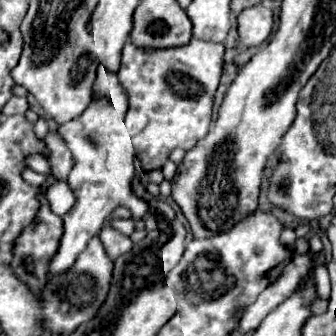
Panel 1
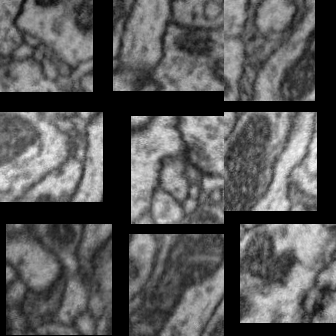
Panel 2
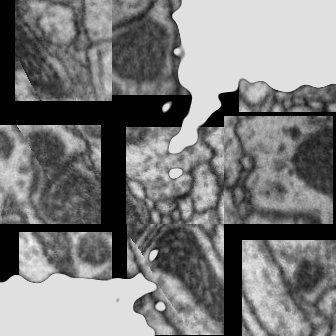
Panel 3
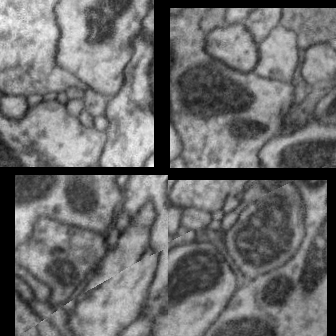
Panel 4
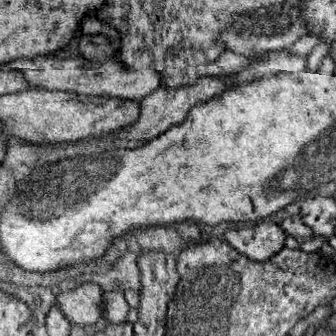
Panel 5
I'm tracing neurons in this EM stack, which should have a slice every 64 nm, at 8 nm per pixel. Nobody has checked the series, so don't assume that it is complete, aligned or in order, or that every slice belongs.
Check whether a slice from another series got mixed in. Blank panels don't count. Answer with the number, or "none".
5

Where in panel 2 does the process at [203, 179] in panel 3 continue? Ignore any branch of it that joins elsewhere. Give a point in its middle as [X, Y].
[175, 182]

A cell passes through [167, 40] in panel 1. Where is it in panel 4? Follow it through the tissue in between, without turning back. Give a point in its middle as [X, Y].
[234, 46]

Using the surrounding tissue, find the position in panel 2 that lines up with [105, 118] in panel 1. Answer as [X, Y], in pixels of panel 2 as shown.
[132, 69]

